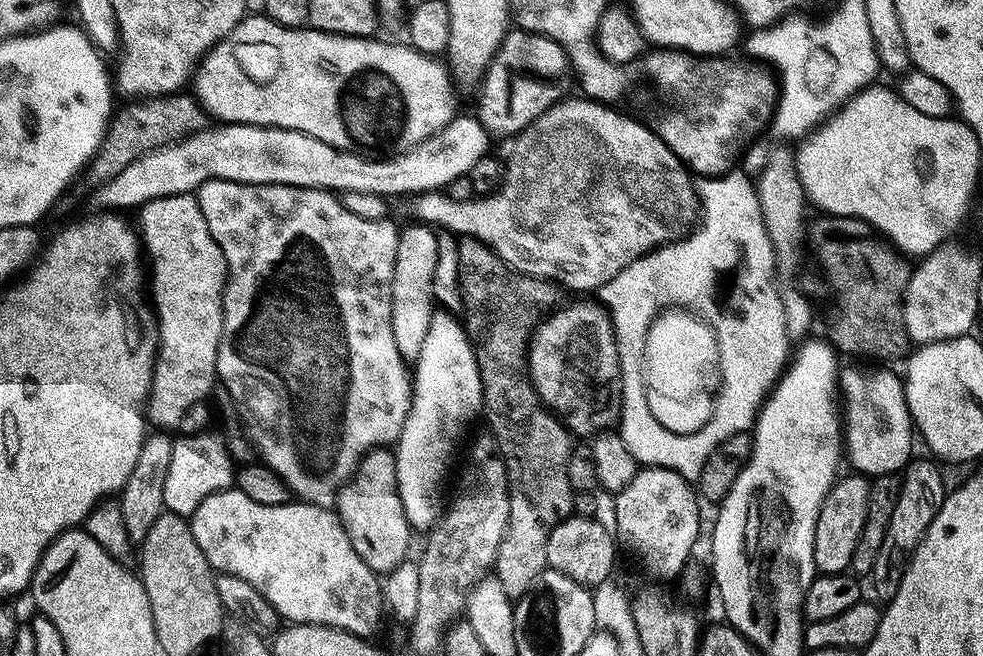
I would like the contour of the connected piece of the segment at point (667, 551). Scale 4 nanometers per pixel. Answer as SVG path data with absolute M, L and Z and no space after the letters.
M662 466L637 467L630 486L615 493L616 528L619 539L640 559L640 564L652 576L660 580L675 581L687 569L693 559L696 539L700 536L701 497L693 481L682 478Z

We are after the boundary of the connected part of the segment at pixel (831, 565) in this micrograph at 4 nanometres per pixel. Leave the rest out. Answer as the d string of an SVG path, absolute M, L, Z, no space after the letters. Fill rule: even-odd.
M863 474L841 475L826 494L814 530L814 562L817 573L848 572L860 535L866 532L866 506L870 506L872 480Z

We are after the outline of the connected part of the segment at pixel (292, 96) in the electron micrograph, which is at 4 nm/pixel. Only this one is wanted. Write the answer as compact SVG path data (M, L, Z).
M266 14L260 16L245 15L236 29L222 42L216 45L204 55L194 73L194 95L200 101L200 107L209 117L217 116L217 121L225 124L262 124L269 128L293 128L302 134L310 134L330 146L334 146L343 152L355 152L365 158L384 157L391 158L400 155L401 152L409 152L414 146L421 144L426 138L430 138L436 132L442 130L457 115L456 92L454 77L445 61L422 54L418 49L407 43L387 44L381 38L369 38L366 36L339 36L329 32L319 32L316 28L287 28L278 22L274 22Z

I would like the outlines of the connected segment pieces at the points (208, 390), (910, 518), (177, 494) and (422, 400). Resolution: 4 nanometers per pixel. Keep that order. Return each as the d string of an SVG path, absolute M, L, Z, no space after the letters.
M195 195L151 200L139 209L138 215L138 235L150 265L150 300L160 334L146 420L153 429L173 430L199 400L208 400L213 395L218 384L216 363L224 325L228 263L218 242L214 242L214 234L210 234L210 226L206 226L206 218L202 218Z
M913 459L903 469L900 482L900 493L898 494L898 506L894 506L894 514L890 517L890 526L882 530L884 536L880 540L880 549L876 552L876 561L872 564L872 584L876 587L875 599L887 602L898 594L898 586L902 586L902 578L906 574L908 564L916 553L916 547L926 534L930 522L938 514L946 495L944 488L944 476L940 473L941 465L935 459L928 460Z
M200 432L197 436L184 436L172 445L170 470L166 470L166 486L162 486L164 507L167 511L188 518L207 496L231 489L233 484L234 461L219 435Z
M437 310L430 318L430 330L414 362L412 408L394 445L399 497L409 527L429 531L443 515L442 486L452 460L452 451L468 423L481 411L483 386L476 350L465 325L447 310Z

